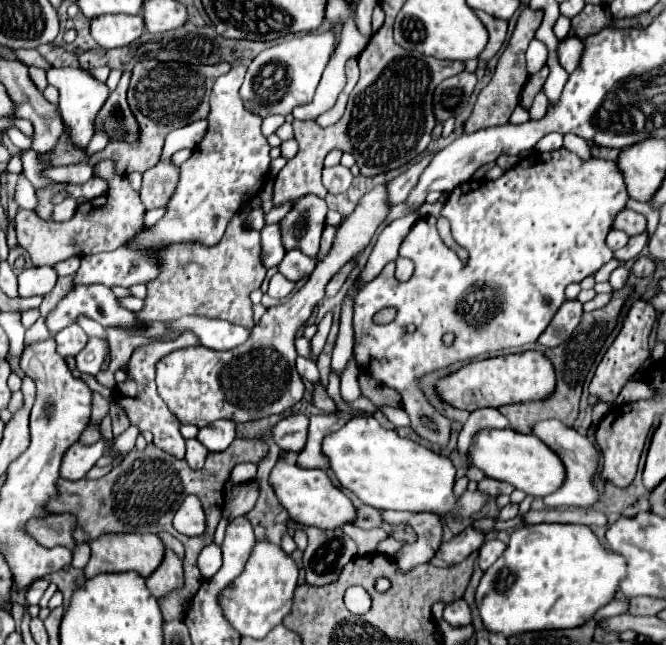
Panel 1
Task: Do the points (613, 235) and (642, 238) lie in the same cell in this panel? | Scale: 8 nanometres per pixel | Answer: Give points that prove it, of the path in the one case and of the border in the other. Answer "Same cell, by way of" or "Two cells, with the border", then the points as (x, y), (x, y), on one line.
Two cells, with the border (613, 251), (619, 250), (620, 248), (626, 246), (629, 237)

